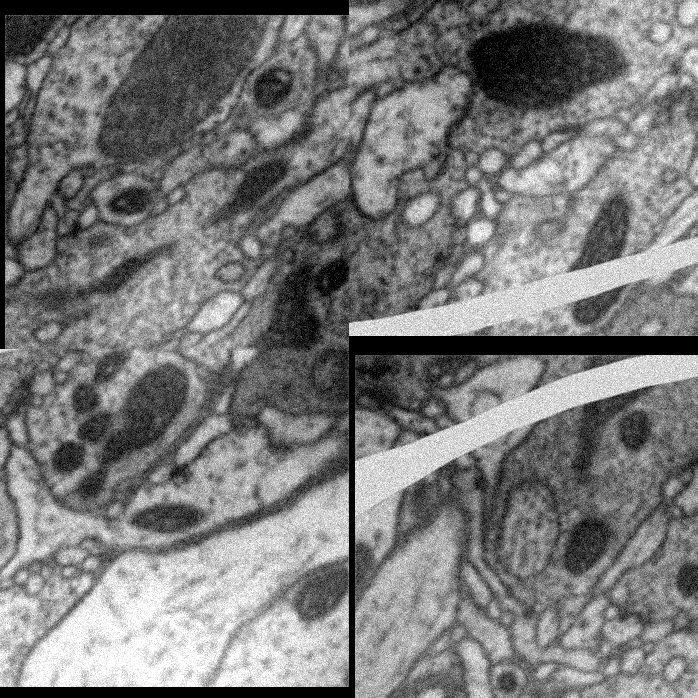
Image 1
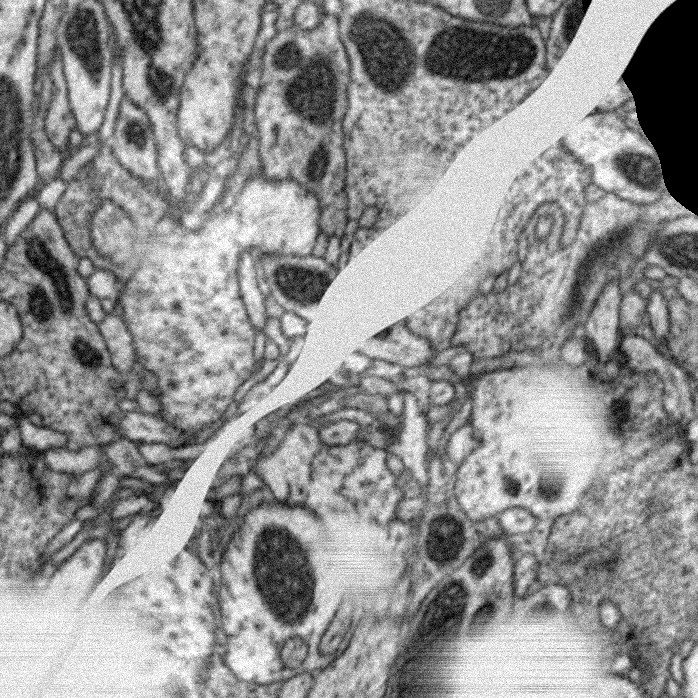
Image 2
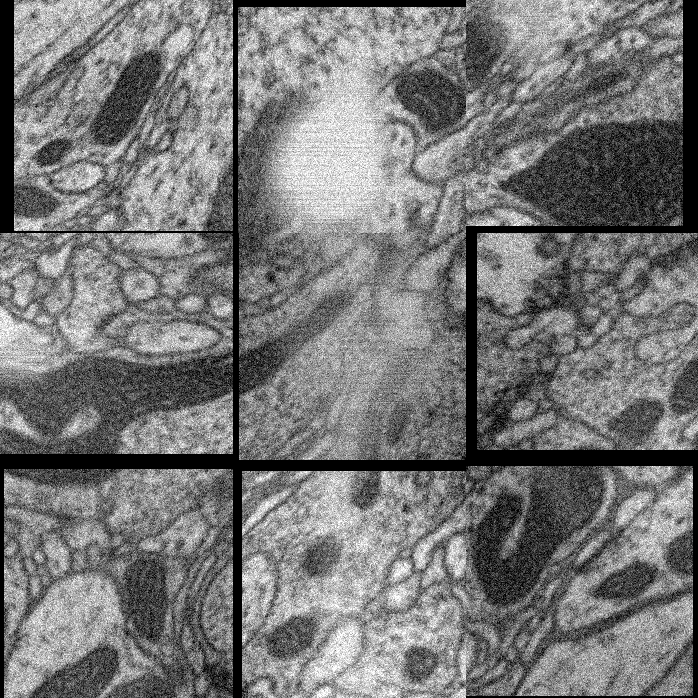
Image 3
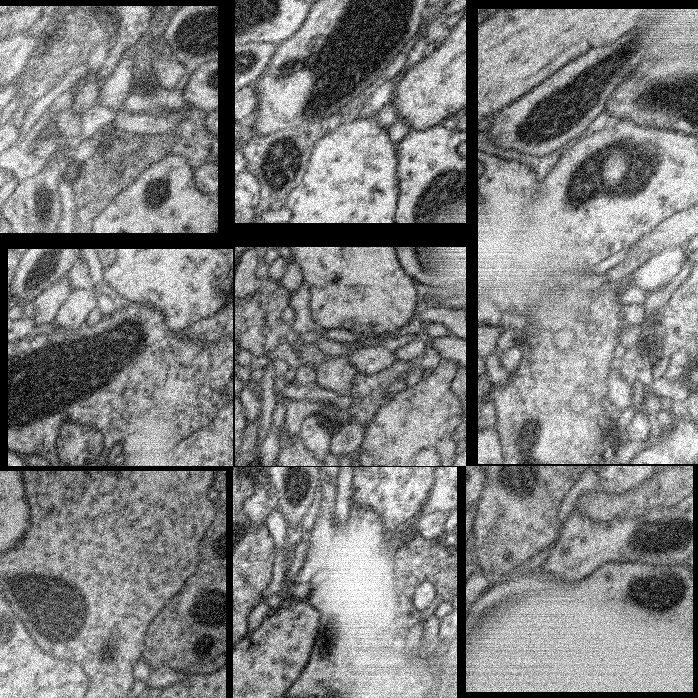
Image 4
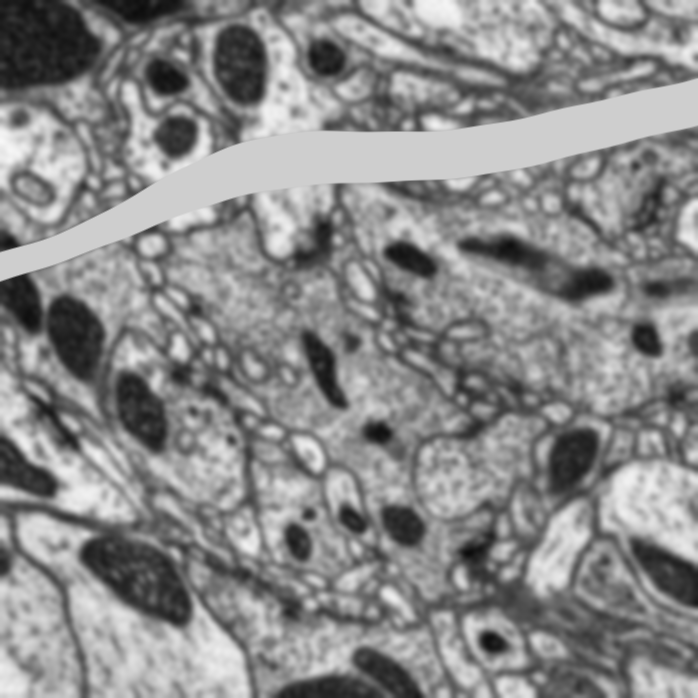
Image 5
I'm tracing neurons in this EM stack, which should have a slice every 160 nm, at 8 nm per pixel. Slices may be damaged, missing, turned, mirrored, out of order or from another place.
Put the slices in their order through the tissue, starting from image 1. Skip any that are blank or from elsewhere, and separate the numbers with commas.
1, 3, 5, 4, 2

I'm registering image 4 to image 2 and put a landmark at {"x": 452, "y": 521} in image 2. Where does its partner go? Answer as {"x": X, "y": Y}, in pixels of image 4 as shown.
{"x": 269, "y": 185}

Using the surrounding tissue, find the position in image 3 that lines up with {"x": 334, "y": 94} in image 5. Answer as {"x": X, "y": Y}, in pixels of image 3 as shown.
{"x": 342, "y": 254}

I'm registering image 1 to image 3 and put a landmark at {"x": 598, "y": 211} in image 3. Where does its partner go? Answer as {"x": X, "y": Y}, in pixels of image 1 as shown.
{"x": 521, "y": 87}

